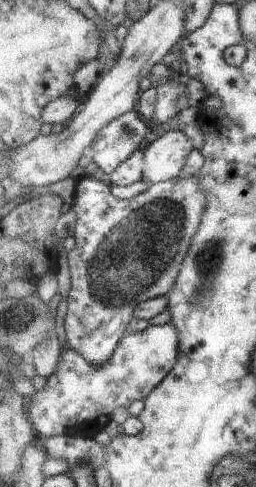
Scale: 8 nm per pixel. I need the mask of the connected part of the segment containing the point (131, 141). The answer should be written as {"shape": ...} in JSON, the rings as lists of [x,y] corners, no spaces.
{"shape":[[[133,110],[106,126],[90,154],[93,160],[112,176],[141,149],[147,135],[149,127],[141,119],[141,115]]]}

